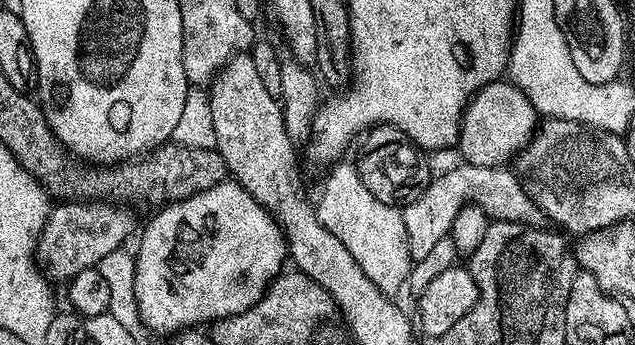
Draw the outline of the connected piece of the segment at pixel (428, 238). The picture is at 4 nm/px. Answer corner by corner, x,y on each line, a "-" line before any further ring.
457,165
444,171
439,178
438,175
431,177
422,195
405,203
402,219
411,259
423,258
434,247
436,240
447,237
452,228
452,220
456,220
456,216
467,204
479,206
487,218
499,222
523,222
529,226
537,226
543,221
544,211
534,202
522,179
513,169

